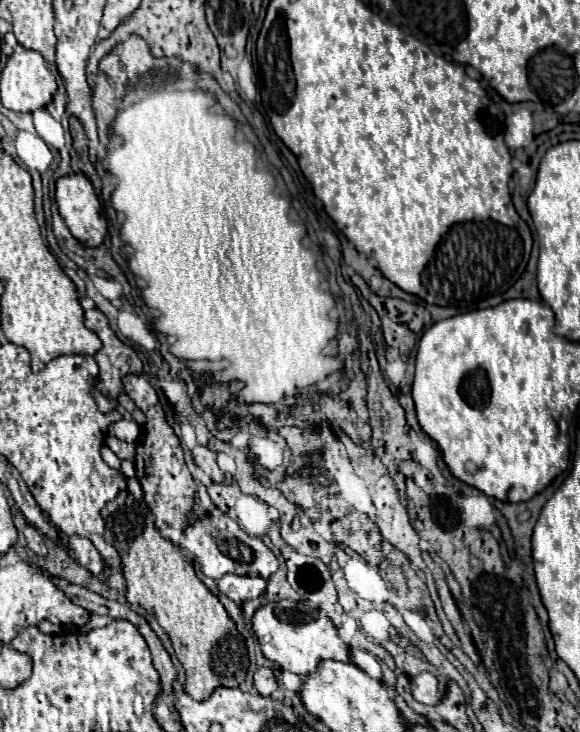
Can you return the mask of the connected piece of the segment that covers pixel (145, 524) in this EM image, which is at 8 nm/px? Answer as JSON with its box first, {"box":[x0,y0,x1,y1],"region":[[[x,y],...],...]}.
{"box":[105,502,249,700],"region":[[[141,502],[123,506],[105,522],[105,540],[119,548],[121,554],[123,576],[127,580],[127,600],[155,614],[161,628],[169,634],[175,654],[187,672],[185,692],[195,700],[207,700],[207,696],[219,686],[235,688],[243,684],[247,672],[239,672],[239,658],[249,664],[249,656],[213,654],[213,648],[227,636],[227,632],[237,636],[235,622],[229,618],[219,598],[197,578],[193,562],[185,560],[181,548],[159,534],[147,506]]]}

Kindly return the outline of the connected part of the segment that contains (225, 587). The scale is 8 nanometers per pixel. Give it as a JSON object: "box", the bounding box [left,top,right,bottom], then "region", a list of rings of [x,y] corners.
{"box":[217,574,267,604],"region":[[[227,574],[217,582],[217,586],[219,586],[219,592],[229,596],[233,602],[241,604],[241,602],[247,602],[247,600],[263,596],[265,588],[267,588],[267,580],[259,578],[259,576],[251,578],[251,576]]]}

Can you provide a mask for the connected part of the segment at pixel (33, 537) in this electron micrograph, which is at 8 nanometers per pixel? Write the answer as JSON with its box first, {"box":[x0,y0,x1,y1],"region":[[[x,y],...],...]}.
{"box":[23,524,47,556],"region":[[[27,524],[25,530],[23,530],[23,534],[25,534],[25,540],[27,540],[27,546],[29,546],[37,556],[47,556],[47,546],[45,546],[45,542],[43,542],[43,536],[41,536],[41,532],[39,532],[35,526]]]}

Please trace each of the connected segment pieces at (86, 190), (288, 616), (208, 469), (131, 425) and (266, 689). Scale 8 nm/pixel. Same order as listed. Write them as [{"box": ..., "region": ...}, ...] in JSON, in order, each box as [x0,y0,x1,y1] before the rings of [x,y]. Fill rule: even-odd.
[{"box":[55,174,107,248],"region":[[[69,174],[59,178],[55,200],[67,228],[85,248],[97,248],[103,244],[107,220],[85,174]]]},{"box":[253,600,351,676],"region":[[[281,600],[259,608],[253,616],[253,630],[259,638],[265,658],[277,662],[283,670],[299,676],[309,676],[311,672],[315,672],[319,662],[327,658],[351,662],[349,646],[339,638],[331,618],[313,608],[301,608],[299,602],[293,600]]]},{"box":[191,444,233,484],"region":[[[197,444],[191,452],[193,452],[195,464],[197,464],[213,482],[217,482],[217,484],[231,484],[231,482],[233,482],[233,476],[227,474],[227,472],[223,472],[223,470],[217,466],[217,454],[215,454],[213,450],[209,450],[209,448]]]},{"box":[107,420,139,442],"region":[[[119,420],[119,422],[113,422],[107,432],[109,432],[109,436],[115,436],[119,440],[135,442],[137,436],[139,436],[139,426],[133,420],[129,420],[129,422],[127,420]]]},{"box":[255,668,277,696],"region":[[[259,668],[255,672],[255,688],[261,696],[271,696],[277,690],[277,678],[271,668]]]}]

